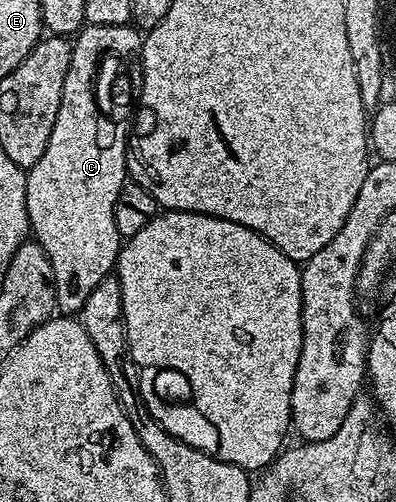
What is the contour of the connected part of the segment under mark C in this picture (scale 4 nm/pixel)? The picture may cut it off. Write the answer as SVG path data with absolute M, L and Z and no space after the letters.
M87 24L78 31L72 42L74 47L72 64L68 64L68 76L64 76L64 92L60 96L60 112L56 112L56 124L52 124L52 136L48 136L48 148L44 148L44 156L40 156L40 160L36 160L36 164L29 167L26 176L26 207L30 221L30 234L33 241L39 242L44 248L44 252L48 252L48 260L52 264L54 273L54 301L57 309L66 316L74 316L81 312L84 308L84 300L88 300L88 296L92 296L96 284L100 284L100 280L111 277L118 265L118 253L122 250L124 239L116 228L116 196L120 196L120 188L128 181L126 125L130 122L130 113L133 112L134 106L136 110L136 99L139 97L142 85L142 39L143 35L130 24L125 26L91 26Z

